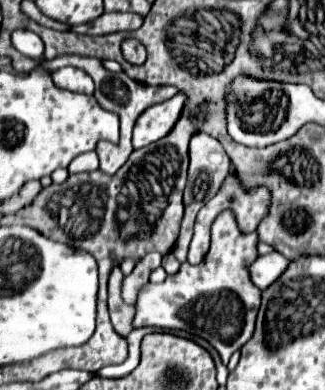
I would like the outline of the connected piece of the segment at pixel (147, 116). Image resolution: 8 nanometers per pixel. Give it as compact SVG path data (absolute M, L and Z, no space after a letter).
M177 93L175 97L145 109L135 123L135 149L141 149L163 139L179 119L183 103L185 95Z

